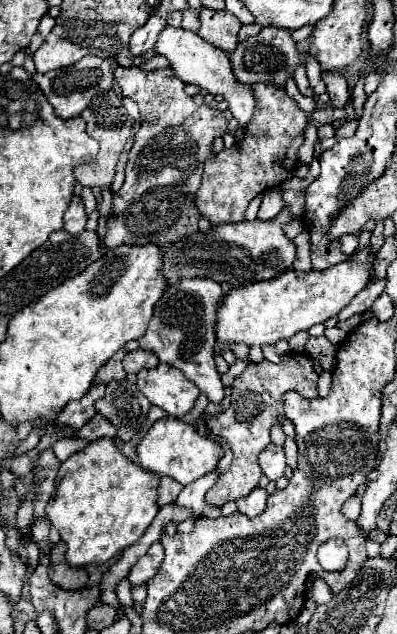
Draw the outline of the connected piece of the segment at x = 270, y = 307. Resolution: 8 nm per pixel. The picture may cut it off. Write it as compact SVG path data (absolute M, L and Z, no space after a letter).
M370 247L360 249L348 261L342 261L334 267L324 271L284 271L282 275L258 281L248 287L238 287L226 293L222 307L218 309L218 345L228 347L232 343L246 343L246 345L266 345L278 339L290 339L298 331L308 331L316 323L324 323L328 317L338 315L358 291L362 291L372 275L374 257L370 257Z

